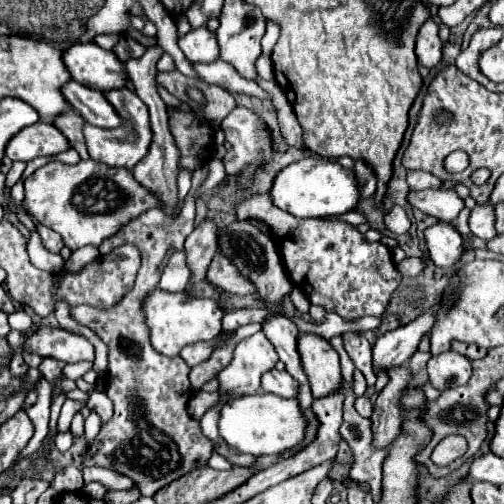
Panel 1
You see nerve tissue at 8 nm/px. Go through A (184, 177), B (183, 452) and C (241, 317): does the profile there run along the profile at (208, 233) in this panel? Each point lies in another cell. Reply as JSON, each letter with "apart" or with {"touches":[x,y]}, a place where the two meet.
{"A":"apart","B":{"touches":[188,235]},"C":"apart"}

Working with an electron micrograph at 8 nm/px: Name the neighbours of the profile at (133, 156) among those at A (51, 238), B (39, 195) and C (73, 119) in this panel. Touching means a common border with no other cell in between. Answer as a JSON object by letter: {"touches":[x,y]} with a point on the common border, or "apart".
{"A":"apart","B":{"touches":[109,165]},"C":{"touches":[85,141]}}

